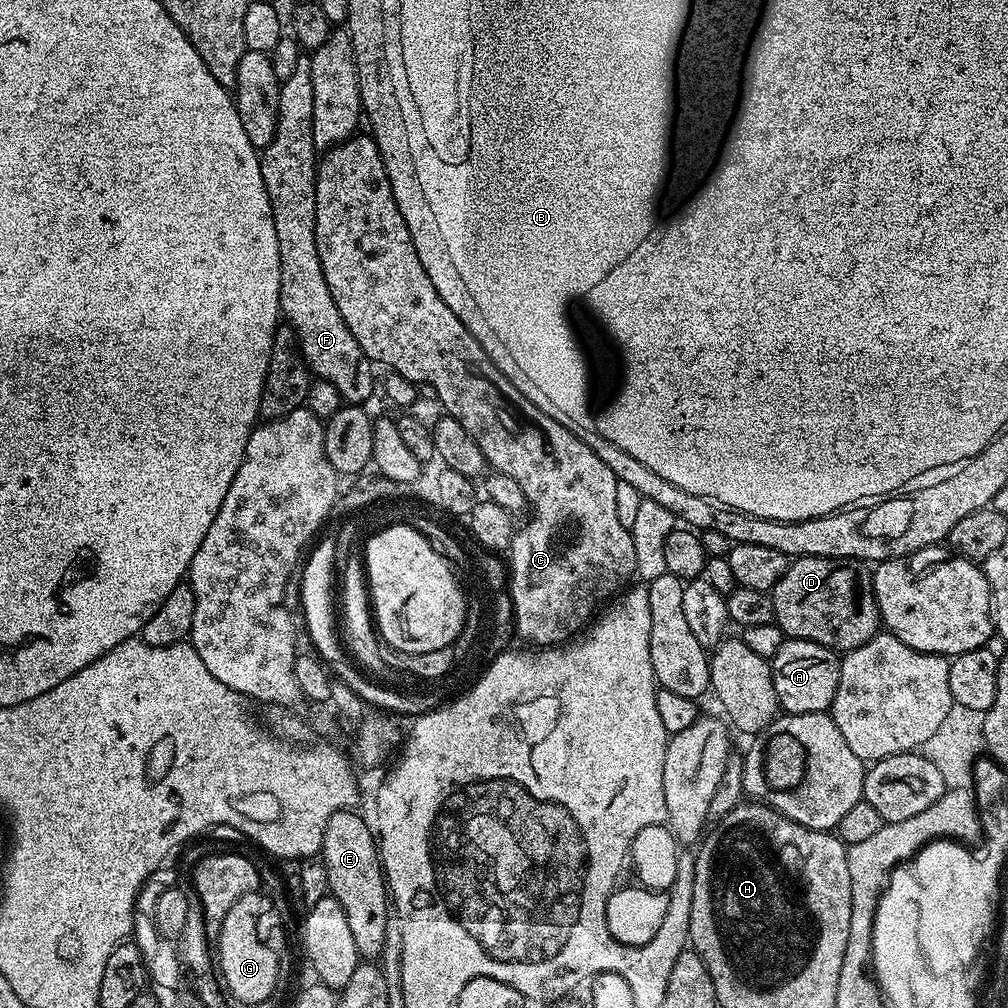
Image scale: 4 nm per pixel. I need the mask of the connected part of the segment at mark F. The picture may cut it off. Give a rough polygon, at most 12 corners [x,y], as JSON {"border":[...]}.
{"border":[[314,84],[280,87],[260,169],[280,314],[313,377],[372,396],[373,361],[342,322],[316,245]]}

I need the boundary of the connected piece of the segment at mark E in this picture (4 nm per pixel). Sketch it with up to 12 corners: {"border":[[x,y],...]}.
{"border":[[359,811],[326,822],[322,859],[361,957],[386,942],[390,893]]}

